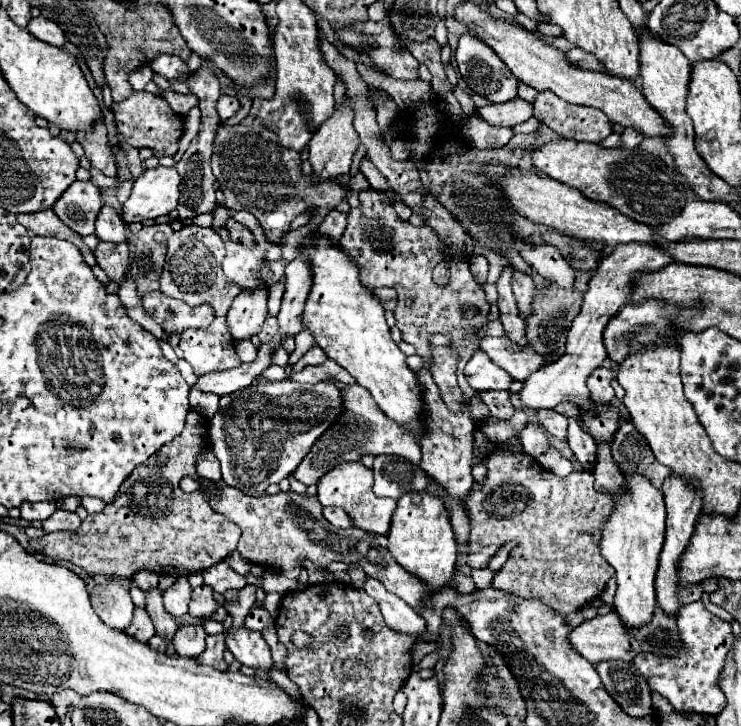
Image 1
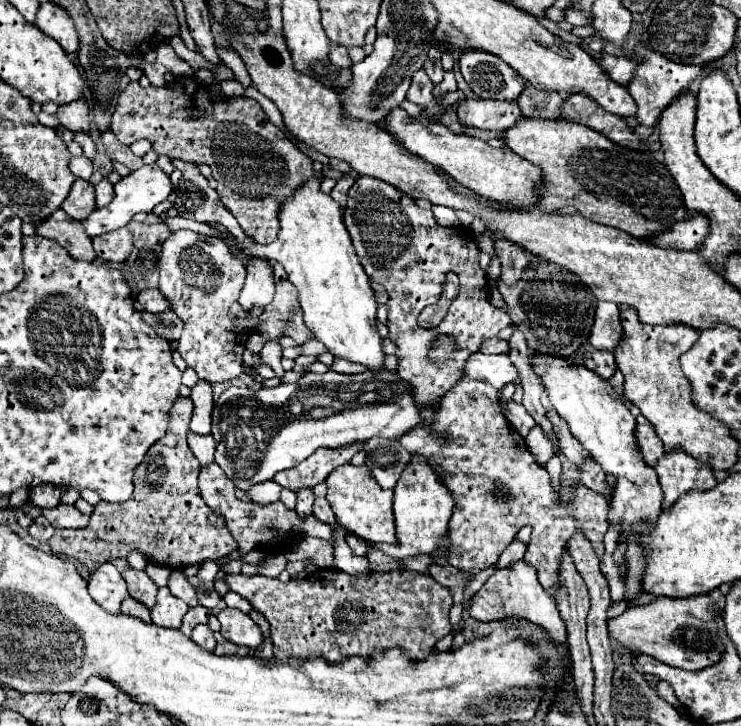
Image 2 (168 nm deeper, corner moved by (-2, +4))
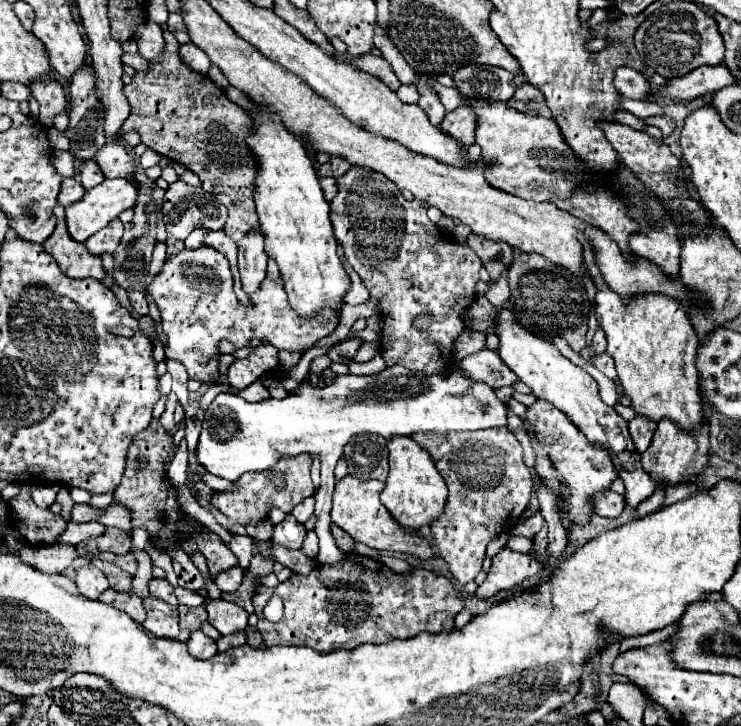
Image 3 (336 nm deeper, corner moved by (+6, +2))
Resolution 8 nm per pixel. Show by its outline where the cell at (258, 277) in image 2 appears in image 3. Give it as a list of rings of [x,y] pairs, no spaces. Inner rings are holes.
[[[255,229],[239,243],[239,273],[241,273],[241,285],[247,295],[253,295],[259,291],[261,281],[265,279],[267,269],[267,255],[263,249],[261,231]]]

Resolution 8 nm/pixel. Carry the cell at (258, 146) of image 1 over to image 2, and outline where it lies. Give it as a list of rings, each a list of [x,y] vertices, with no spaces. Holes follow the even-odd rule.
[[[177,77],[173,83],[165,87],[149,85],[147,89],[143,89],[137,81],[131,81],[121,91],[117,109],[113,113],[111,131],[123,145],[131,145],[137,139],[149,139],[159,155],[209,165],[213,171],[213,179],[217,179],[219,183],[217,193],[223,205],[237,217],[245,235],[251,237],[255,243],[275,241],[279,229],[277,209],[289,193],[303,185],[307,177],[317,175],[319,179],[323,179],[323,175],[313,169],[313,161],[307,155],[303,155],[287,139],[287,135],[267,119],[257,101],[241,97],[215,97],[211,95],[209,85],[197,81],[195,77]]]

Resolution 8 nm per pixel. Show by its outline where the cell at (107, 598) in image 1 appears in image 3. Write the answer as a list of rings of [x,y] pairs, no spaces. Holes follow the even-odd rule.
[[[93,565],[79,567],[79,569],[77,569],[75,583],[77,583],[79,591],[81,591],[85,597],[89,597],[89,599],[99,599],[99,595],[109,589],[109,581],[107,581],[107,577],[103,575],[103,571],[99,571],[99,569],[93,567]]]

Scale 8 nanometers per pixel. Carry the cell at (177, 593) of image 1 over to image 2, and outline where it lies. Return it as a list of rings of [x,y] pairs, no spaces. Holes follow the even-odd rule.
[[[161,587],[157,591],[157,603],[151,607],[151,619],[155,625],[159,627],[171,627],[171,629],[179,629],[181,627],[181,619],[187,613],[187,605],[173,597],[169,593],[169,589]]]

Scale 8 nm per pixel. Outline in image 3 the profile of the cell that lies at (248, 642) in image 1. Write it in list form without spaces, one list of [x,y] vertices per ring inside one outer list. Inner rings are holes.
[[[209,601],[207,605],[207,613],[209,613],[209,623],[221,633],[221,635],[231,635],[237,631],[245,631],[247,627],[247,611],[229,603],[229,601]]]

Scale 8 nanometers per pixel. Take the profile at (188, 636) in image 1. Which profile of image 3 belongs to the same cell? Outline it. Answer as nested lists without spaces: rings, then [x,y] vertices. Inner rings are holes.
[[[195,631],[189,641],[187,641],[187,647],[189,647],[189,653],[197,659],[209,659],[217,653],[217,647],[215,647],[215,641],[211,637],[207,637],[203,631]]]

